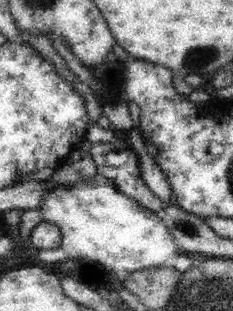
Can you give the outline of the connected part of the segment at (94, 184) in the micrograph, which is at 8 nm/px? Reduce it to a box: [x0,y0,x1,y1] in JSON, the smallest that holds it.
[39,172,180,272]

